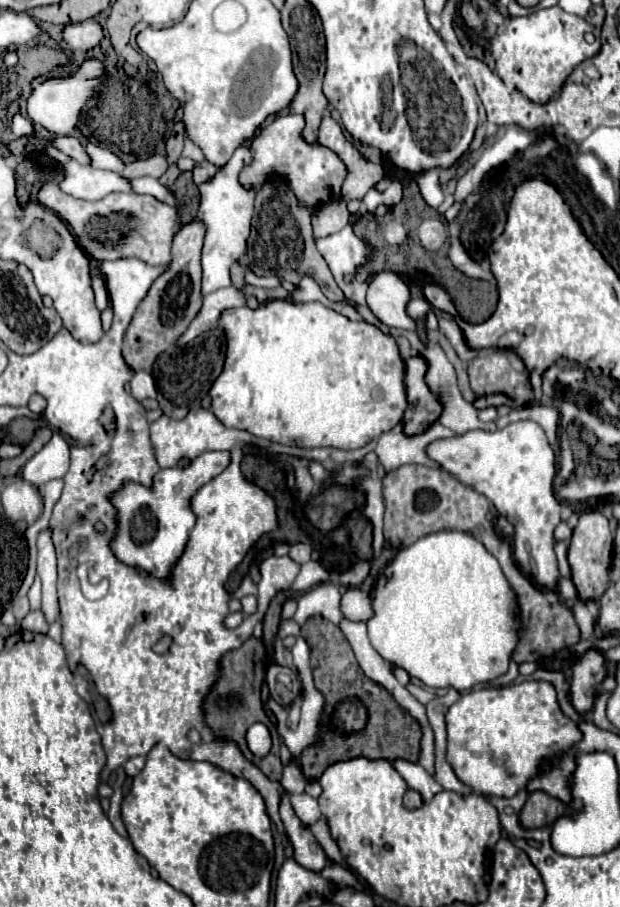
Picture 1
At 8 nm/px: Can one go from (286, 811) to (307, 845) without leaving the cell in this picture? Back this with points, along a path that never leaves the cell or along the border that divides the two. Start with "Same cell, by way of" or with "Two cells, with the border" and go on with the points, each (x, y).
Same cell, by way of (301, 843)

